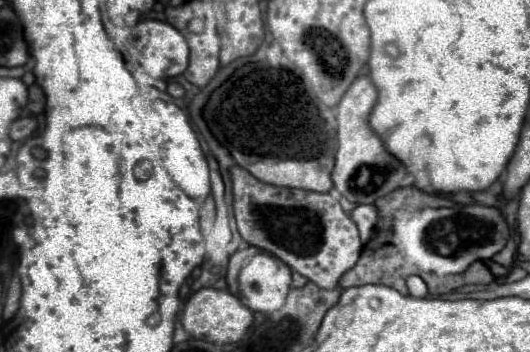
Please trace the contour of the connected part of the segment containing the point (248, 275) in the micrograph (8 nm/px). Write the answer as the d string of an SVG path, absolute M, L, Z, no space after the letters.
M258 251L250 257L248 265L240 269L238 283L244 305L252 311L270 313L284 305L290 291L292 269L286 263L280 263L276 257Z

